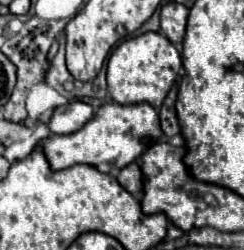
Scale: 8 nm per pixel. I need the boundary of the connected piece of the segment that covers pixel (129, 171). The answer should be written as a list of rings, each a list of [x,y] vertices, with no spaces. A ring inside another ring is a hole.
[[[131,163],[131,165],[123,167],[119,171],[119,175],[117,175],[117,181],[129,193],[133,193],[137,199],[141,199],[141,195],[143,195],[143,179],[141,179],[141,165],[139,163]]]

